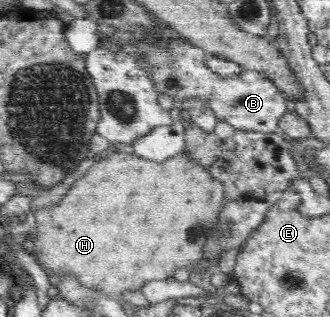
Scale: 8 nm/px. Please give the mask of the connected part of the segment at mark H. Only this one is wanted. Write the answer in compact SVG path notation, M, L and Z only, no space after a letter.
M186 151L175 156L176 157L172 157L172 159L168 159L168 161L164 161L164 163L154 163L154 161L146 161L146 159L138 157L138 155L120 152L109 154L105 159L101 159L96 163L80 181L74 183L74 187L68 191L68 195L60 201L58 207L48 207L48 209L38 209L38 211L34 211L38 237L31 239L29 250L47 271L50 278L55 279L55 281L64 279L64 276L60 276L60 271L62 271L62 275L72 275L73 279L78 277L80 281L77 281L77 285L87 287L87 289L91 289L91 291L95 291L95 293L122 295L125 291L140 290L140 287L146 285L148 281L168 280L176 273L176 269L182 269L182 267L200 261L200 259L203 258L203 250L206 246L205 237L202 233L212 227L212 225L216 225L218 215L220 215L220 209L222 209L224 203L226 203L226 192L224 191L224 185L211 177L209 169L195 163Z

